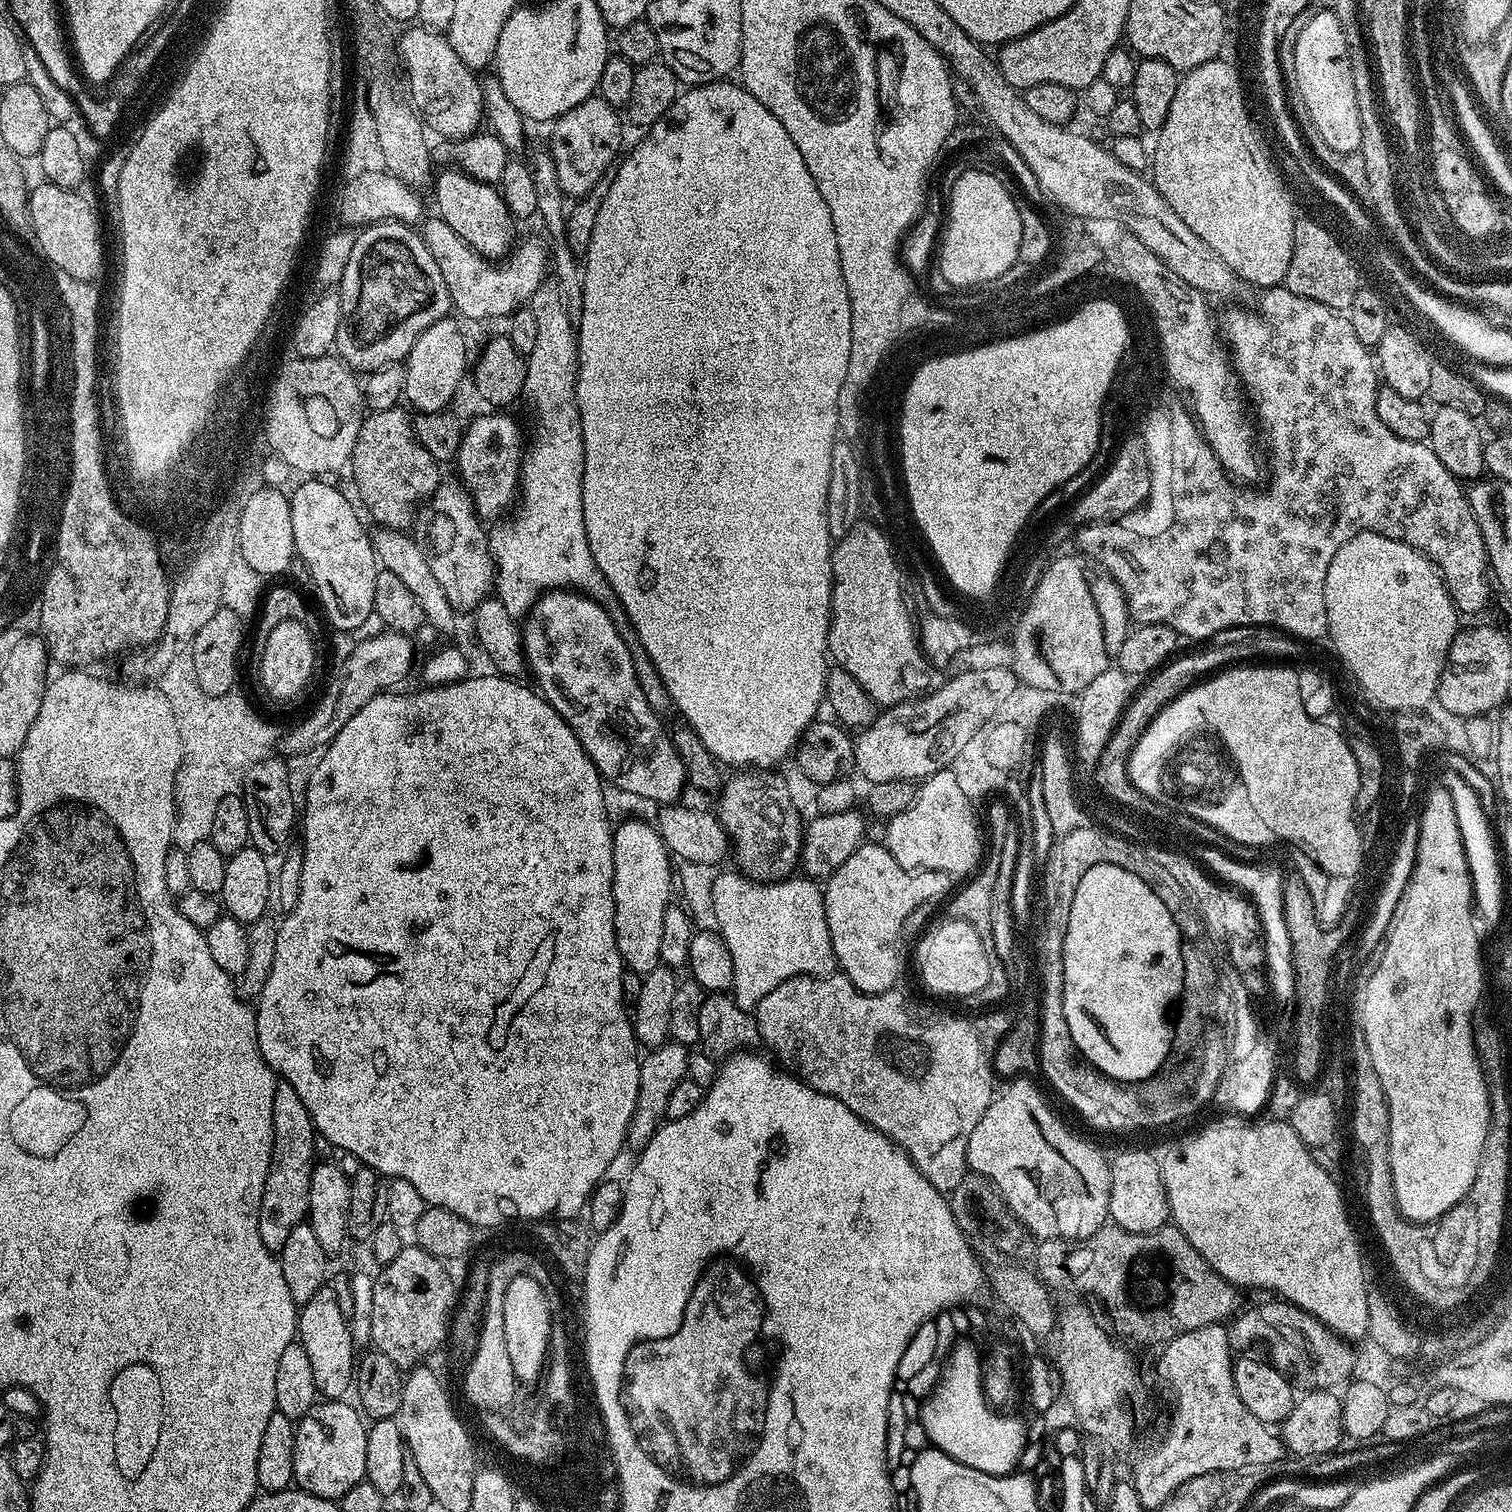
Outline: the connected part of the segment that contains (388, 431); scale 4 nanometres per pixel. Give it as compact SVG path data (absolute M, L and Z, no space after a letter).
M397 406L381 412L369 411L365 415L364 424L360 427L360 437L352 451L350 473L352 472L352 480L356 483L356 492L360 495L359 503L362 508L364 503L363 511L372 515L373 525L408 530L412 524L412 507L419 500L427 501L436 493L436 487L442 482L442 475L440 476L441 465L430 454L430 450L426 450L426 446L418 442L416 431L412 428L413 417L407 416L402 409L403 407Z

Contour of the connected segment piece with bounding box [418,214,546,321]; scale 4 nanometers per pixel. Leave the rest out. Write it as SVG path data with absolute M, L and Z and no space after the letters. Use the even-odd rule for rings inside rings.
M439 214L429 215L419 225L418 231L434 254L438 270L442 270L452 308L460 311L459 315L465 321L496 320L499 316L507 318L516 309L525 307L540 285L545 283L544 254L534 244L524 244L521 248L519 245L511 254L499 260L489 260L473 250L465 240L458 238L458 234L454 234L452 227Z

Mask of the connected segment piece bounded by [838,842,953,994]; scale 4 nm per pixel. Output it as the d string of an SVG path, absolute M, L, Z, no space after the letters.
M861 843L856 852L842 862L838 873L838 890L844 893L844 921L838 926L844 938L838 942L838 968L858 990L869 994L891 992L897 987L900 952L896 947L908 915L927 900L947 897L953 891L953 877L949 873L911 872L894 862L887 847L880 845L879 848L876 844L879 843Z

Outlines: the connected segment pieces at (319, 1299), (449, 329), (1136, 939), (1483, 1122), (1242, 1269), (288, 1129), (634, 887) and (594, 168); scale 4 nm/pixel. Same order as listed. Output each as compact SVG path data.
M332 1287L320 1288L318 1294L314 1294L314 1298L310 1298L299 1309L298 1342L310 1357L317 1393L324 1400L347 1397L354 1384L354 1365L358 1360L358 1352L352 1346L349 1317L338 1310Z
M452 319L439 320L422 330L410 350L408 359L403 361L406 370L404 400L412 403L417 413L445 411L453 403L459 383L469 371L468 344L464 341L463 330L460 329L461 321Z
M1110 863L1094 865L1082 875L1064 942L1065 1018L1074 1046L1101 1075L1129 1086L1152 1079L1167 1063L1173 1046L1168 1007L1180 1000L1183 990L1182 950L1180 927L1138 874Z
M1438 786L1428 796L1424 810L1419 813L1420 832L1417 838L1416 862L1412 868L1407 888L1399 902L1391 927L1379 953L1380 961L1376 969L1363 981L1359 990L1362 1008L1358 1013L1358 1023L1363 1030L1366 1046L1369 1047L1370 1061L1374 1064L1375 1073L1382 1082L1385 1098L1389 1108L1389 1168L1393 1178L1393 1198L1401 1216L1415 1224L1429 1224L1446 1214L1474 1186L1474 1178L1478 1174L1478 1162L1482 1158L1482 1148L1485 1145L1488 1130L1488 1120L1491 1118L1489 1108L1488 1084L1476 1054L1474 1035L1474 1019L1472 1011L1480 1000L1480 991L1484 988L1484 968L1480 965L1480 940L1477 921L1474 919L1473 894L1471 874L1468 872L1467 858L1463 850L1462 834L1459 833L1458 820L1455 818L1454 802L1451 794L1444 786Z
M1222 1122L1212 1124L1209 1127L1201 1127L1201 1136L1197 1140L1191 1140L1185 1148L1176 1148L1166 1158L1166 1194L1168 1195L1168 1210L1170 1220L1175 1227L1186 1234L1190 1246L1202 1254L1202 1258L1222 1278L1226 1278L1237 1289L1244 1288L1273 1288L1275 1295L1281 1300L1287 1300L1289 1304L1306 1310L1318 1322L1322 1322L1337 1336L1349 1341L1357 1342L1368 1336L1367 1304L1369 1294L1358 1286L1359 1250L1355 1240L1357 1234L1350 1219L1349 1209L1346 1207L1346 1196L1340 1193L1341 1185L1337 1177L1327 1172L1317 1162L1312 1160L1312 1148L1302 1142L1302 1139L1294 1132L1288 1122L1241 1122L1237 1128L1227 1128Z
M277 1083L274 1090L273 1126L272 1161L266 1174L266 1190L262 1194L258 1234L261 1235L262 1246L266 1246L266 1250L279 1254L282 1246L286 1246L286 1237L294 1230L294 1226L305 1223L310 1202L310 1178L317 1159L318 1133L294 1086Z
M624 820L615 825L612 833L612 905L614 906L614 930L618 954L624 960L629 973L637 972L640 978L661 965L662 950L662 914L666 914L674 888L673 857L662 842L655 823L644 820Z
M593 94L581 104L574 105L551 125L550 153L556 166L557 180L565 197L584 197L594 190L595 184L617 163L621 155L620 143L624 140L620 116L621 113L617 109L610 107L599 95Z

